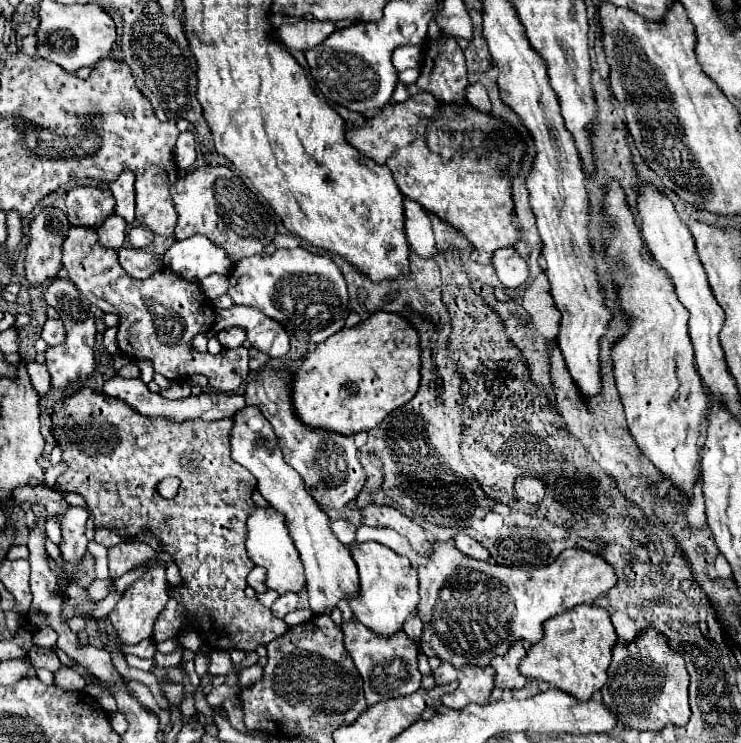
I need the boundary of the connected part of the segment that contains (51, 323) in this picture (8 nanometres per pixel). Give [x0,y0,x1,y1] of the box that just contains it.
[43,319,65,345]

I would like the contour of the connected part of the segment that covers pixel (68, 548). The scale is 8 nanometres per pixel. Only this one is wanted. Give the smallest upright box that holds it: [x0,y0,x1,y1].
[57,507,89,565]

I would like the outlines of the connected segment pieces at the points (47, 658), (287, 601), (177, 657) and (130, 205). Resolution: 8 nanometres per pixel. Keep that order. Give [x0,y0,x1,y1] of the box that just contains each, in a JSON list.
[[27,647,63,671],[271,593,299,619],[153,650,182,668],[109,171,135,223]]

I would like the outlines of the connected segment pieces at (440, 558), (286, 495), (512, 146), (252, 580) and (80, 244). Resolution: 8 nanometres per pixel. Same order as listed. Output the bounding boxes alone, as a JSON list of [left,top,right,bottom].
[[357,527,617,667],[229,405,357,615],[347,93,525,265],[247,567,267,593],[63,227,249,391]]

